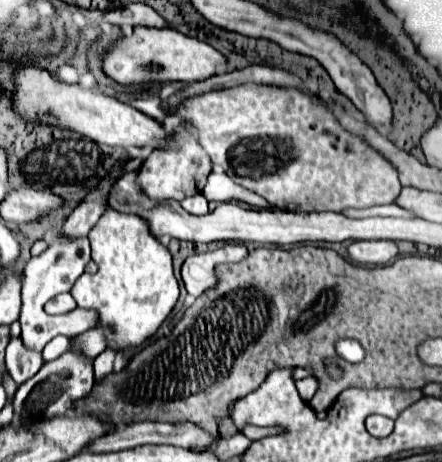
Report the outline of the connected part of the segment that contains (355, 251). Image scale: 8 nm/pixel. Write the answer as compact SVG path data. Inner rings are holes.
M359 240L349 246L349 256L361 266L381 266L399 254L393 240Z

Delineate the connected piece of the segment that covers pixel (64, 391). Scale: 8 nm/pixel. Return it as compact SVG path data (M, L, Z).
M69 348L57 360L45 362L33 378L29 378L27 382L23 382L19 386L19 390L15 394L15 402L13 402L17 422L21 422L23 426L29 426L31 422L49 420L53 416L67 414L67 410L73 406L75 400L89 394L89 390L93 388L93 382L95 382L93 360L83 356L79 350Z

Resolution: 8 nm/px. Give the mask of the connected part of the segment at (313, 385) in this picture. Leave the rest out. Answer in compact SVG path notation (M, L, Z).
M309 376L309 378L303 378L303 380L297 380L297 390L299 390L299 396L309 402L317 390L317 382Z

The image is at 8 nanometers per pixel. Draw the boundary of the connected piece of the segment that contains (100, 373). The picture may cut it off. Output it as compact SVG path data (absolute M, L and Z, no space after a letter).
M107 348L105 352L101 352L101 354L95 358L95 376L97 376L97 378L103 378L105 374L109 374L109 372L113 370L115 354L117 354L117 350Z

